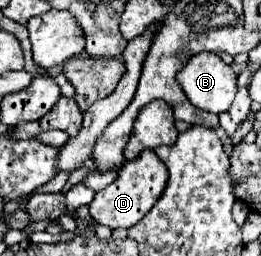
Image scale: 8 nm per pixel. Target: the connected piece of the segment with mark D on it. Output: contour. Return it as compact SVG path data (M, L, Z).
M144 149L138 155L138 159L128 161L118 171L118 177L106 189L102 189L94 195L94 199L90 203L90 215L94 217L96 223L108 225L110 229L132 227L158 201L158 195L162 193L162 187L166 187L166 167L152 149Z

